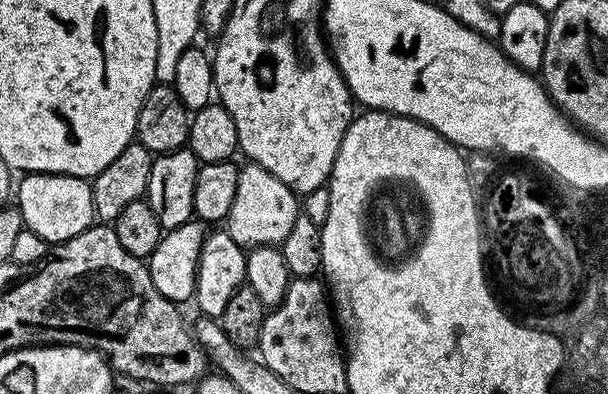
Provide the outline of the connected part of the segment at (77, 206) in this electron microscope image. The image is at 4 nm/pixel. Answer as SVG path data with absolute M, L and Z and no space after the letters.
M32 172L22 177L23 181L18 181L17 196L19 192L18 207L22 211L22 223L26 231L37 234L48 245L54 246L66 242L77 234L81 234L86 228L92 227L96 223L95 206L93 204L93 194L91 185L81 176L62 176L52 172Z

